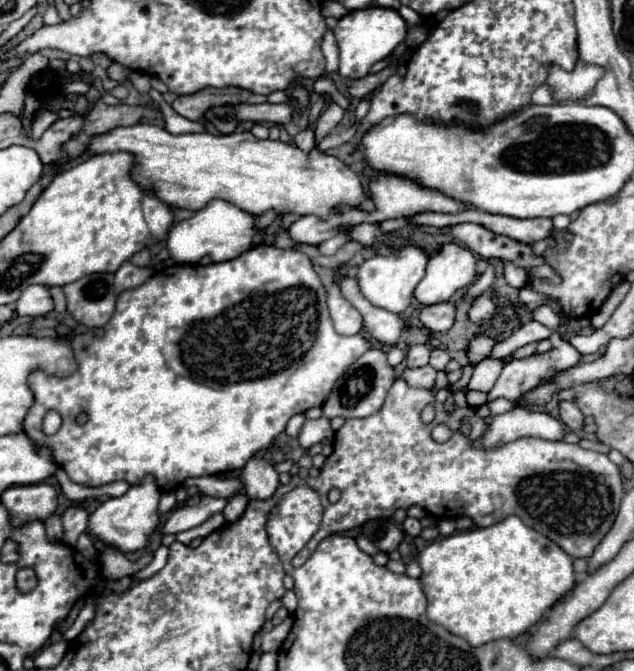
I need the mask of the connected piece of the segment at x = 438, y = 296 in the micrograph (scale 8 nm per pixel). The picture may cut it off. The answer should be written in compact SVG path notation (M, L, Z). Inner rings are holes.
M448 243L442 247L442 251L430 253L426 275L414 289L414 297L422 305L444 303L456 289L474 281L476 257L468 249Z

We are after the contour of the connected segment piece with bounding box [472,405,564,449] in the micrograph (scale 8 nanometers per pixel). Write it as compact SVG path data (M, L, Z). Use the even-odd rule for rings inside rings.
M518 405L504 415L492 417L486 433L478 437L472 445L478 449L498 449L520 437L540 437L560 441L564 437L564 425L548 413L530 411Z

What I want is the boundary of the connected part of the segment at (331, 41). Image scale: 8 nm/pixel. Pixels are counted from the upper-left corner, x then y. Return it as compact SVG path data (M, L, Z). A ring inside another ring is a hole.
M328 29L321 42L321 50L325 58L325 71L336 72L339 66L339 49L335 41L334 33Z

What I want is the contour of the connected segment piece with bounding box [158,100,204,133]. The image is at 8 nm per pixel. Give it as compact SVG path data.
M164 100L164 107L159 109L163 115L164 127L168 129L170 133L202 133L204 131L204 125L198 123L198 121L190 121L178 113L174 113L171 105Z

